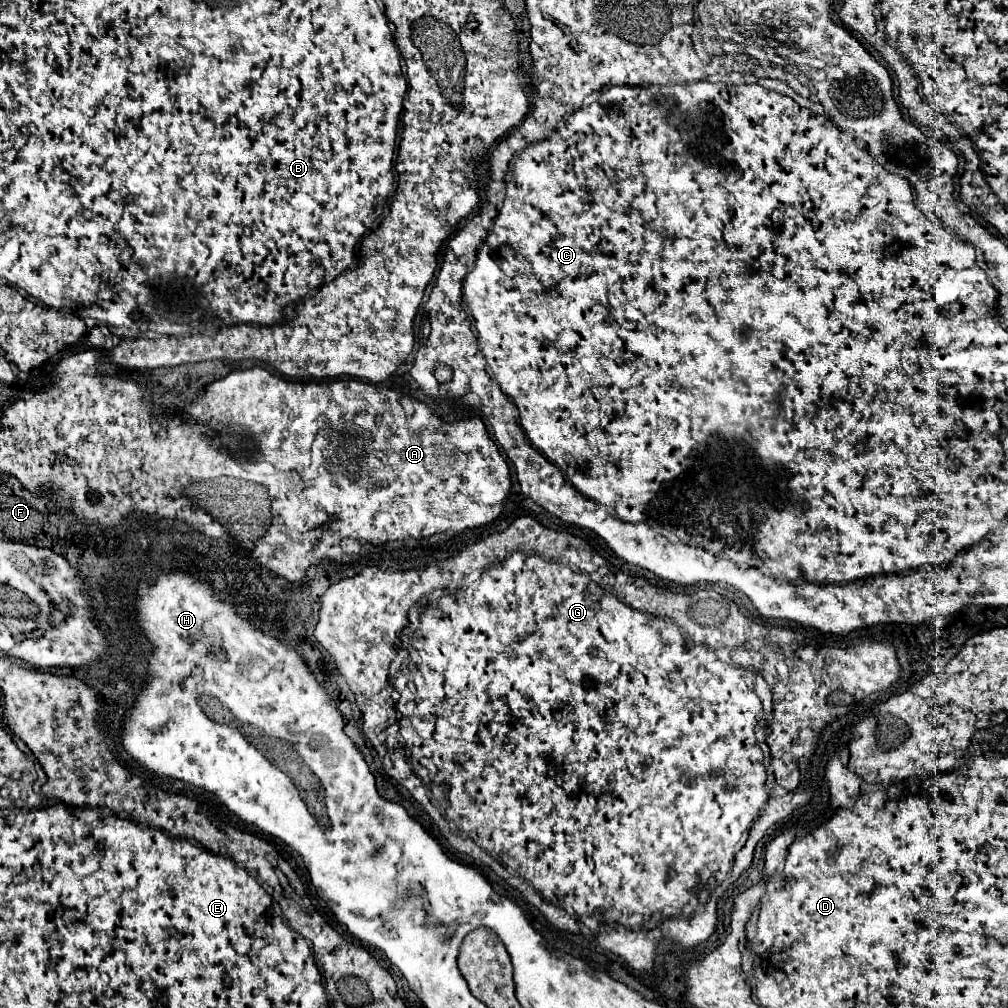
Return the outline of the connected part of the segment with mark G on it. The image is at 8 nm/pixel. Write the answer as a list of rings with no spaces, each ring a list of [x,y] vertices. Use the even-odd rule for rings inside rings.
[[[521,516],[521,517],[517,517],[517,518],[516,518],[516,519],[515,519],[515,520],[514,520],[514,521],[513,521],[513,523],[512,523],[512,524],[511,524],[511,525],[510,525],[510,526],[509,526],[509,527],[508,527],[508,528],[506,528],[506,529],[505,529],[505,530],[504,530],[504,531],[502,531],[502,532],[500,532],[500,533],[498,533],[498,536],[499,536],[499,537],[496,537],[496,538],[495,538],[495,542],[497,542],[497,544],[496,544],[496,543],[495,543],[495,545],[497,545],[497,547],[499,547],[499,549],[498,549],[498,550],[480,550],[480,541],[478,541],[478,542],[474,542],[474,543],[470,543],[470,544],[468,544],[468,545],[466,545],[466,546],[465,546],[465,547],[464,547],[464,548],[463,548],[463,549],[462,549],[462,550],[461,550],[461,551],[459,551],[459,552],[457,552],[457,554],[456,554],[456,555],[455,555],[455,554],[453,554],[453,556],[452,556],[452,557],[450,557],[450,558],[448,558],[448,559],[446,559],[446,560],[444,560],[444,561],[441,561],[441,562],[437,562],[437,563],[433,563],[433,564],[430,564],[430,565],[428,565],[428,566],[427,566],[427,567],[425,567],[425,568],[421,568],[421,570],[419,570],[419,568],[413,568],[413,570],[405,570],[405,572],[403,572],[403,570],[397,570],[397,572],[393,572],[393,570],[383,570],[383,568],[379,568],[379,566],[367,566],[367,568],[363,568],[363,572],[361,572],[361,574],[357,574],[357,576],[351,576],[351,578],[345,578],[345,580],[339,580],[339,582],[335,582],[335,584],[331,584],[331,586],[329,586],[329,588],[327,588],[327,590],[325,590],[325,594],[323,594],[323,596],[321,596],[321,610],[319,610],[319,622],[317,622],[317,626],[315,626],[315,638],[317,638],[317,640],[319,640],[319,642],[321,642],[321,644],[323,644],[323,648],[325,648],[325,650],[327,650],[327,652],[329,652],[329,654],[331,654],[331,656],[333,656],[333,658],[337,658],[337,668],[339,668],[339,672],[341,672],[341,676],[343,676],[343,678],[345,678],[345,680],[347,680],[347,684],[349,684],[349,688],[351,688],[351,690],[353,690],[353,692],[355,692],[355,698],[357,698],[357,704],[359,704],[359,708],[361,708],[361,712],[363,712],[363,734],[365,734],[365,736],[367,736],[367,738],[369,738],[369,740],[371,740],[371,744],[373,744],[373,746],[375,746],[375,748],[377,748],[377,750],[379,750],[379,754],[381,754],[381,758],[383,758],[383,756],[385,756],[385,754],[387,754],[387,752],[385,752],[385,748],[387,748],[387,746],[385,746],[385,744],[383,744],[383,742],[379,742],[379,734],[381,734],[381,732],[383,732],[383,730],[385,730],[385,728],[387,728],[387,726],[391,726],[391,724],[395,724],[395,722],[397,722],[397,712],[399,712],[399,734],[401,734],[401,738],[403,738],[403,742],[405,742],[405,746],[407,746],[407,750],[409,750],[409,762],[411,762],[411,766],[413,766],[413,770],[411,770],[411,766],[409,766],[409,764],[407,764],[407,758],[405,758],[405,756],[403,756],[403,754],[401,754],[401,750],[399,750],[399,754],[393,754],[393,756],[391,756],[391,768],[385,768],[385,770],[391,770],[391,772],[389,772],[389,774],[391,774],[391,776],[393,776],[393,778],[395,778],[395,780],[397,780],[397,782],[399,782],[399,784],[401,784],[401,786],[405,786],[405,788],[407,788],[407,790],[409,790],[409,792],[411,792],[411,794],[413,794],[413,796],[415,796],[415,798],[423,798],[423,796],[427,796],[427,788],[429,788],[429,786],[431,786],[431,794],[433,794],[433,798],[435,798],[435,800],[437,800],[437,802],[439,802],[439,806],[441,806],[441,808],[442,808],[442,810],[443,810],[443,813],[444,813],[444,814],[445,814],[445,816],[446,816],[446,817],[447,817],[447,819],[448,819],[448,820],[449,820],[449,821],[451,821],[451,822],[455,822],[455,826],[457,826],[457,828],[459,828],[459,832],[461,832],[461,834],[465,834],[465,836],[467,836],[467,838],[471,838],[471,840],[467,840],[467,838],[461,838],[461,836],[457,836],[457,834],[453,834],[453,832],[449,832],[449,836],[445,836],[445,838],[447,838],[447,840],[449,840],[449,842],[451,842],[451,844],[453,844],[453,848],[457,848],[457,850],[459,850],[459,852],[463,852],[463,854],[467,854],[467,856],[471,856],[471,858],[475,858],[475,860],[481,860],[481,862],[485,862],[485,852],[488,852],[488,854],[489,854],[489,855],[490,855],[490,856],[492,856],[492,857],[493,857],[493,858],[494,858],[494,859],[495,859],[495,860],[496,860],[496,862],[485,862],[485,864],[487,864],[487,866],[489,866],[489,868],[493,868],[493,870],[494,870],[494,871],[495,871],[495,873],[496,873],[496,874],[497,874],[497,875],[498,875],[498,876],[501,876],[501,878],[503,878],[503,880],[505,880],[505,882],[509,882],[509,884],[511,884],[511,886],[513,886],[513,888],[517,888],[517,890],[519,890],[519,892],[521,892],[521,894],[523,894],[523,896],[525,896],[525,898],[527,898],[527,902],[531,902],[531,904],[533,904],[533,906],[537,906],[537,908],[539,908],[539,910],[541,910],[541,912],[543,912],[543,914],[545,914],[545,918],[547,918],[547,920],[549,920],[549,922],[551,922],[551,924],[553,924],[553,926],[555,926],[555,928],[561,928],[561,930],[565,930],[565,932],[573,932],[573,934],[581,934],[581,936],[587,936],[587,938],[589,938],[589,936],[599,936],[599,942],[601,942],[601,940],[603,940],[603,942],[601,942],[601,946],[603,946],[603,948],[605,948],[605,950],[609,950],[609,952],[613,952],[613,954],[617,954],[617,956],[619,956],[619,958],[623,958],[623,960],[625,960],[625,962],[627,962],[627,964],[629,964],[629,966],[631,966],[631,968],[633,968],[633,970],[641,970],[641,972],[651,972],[651,970],[653,970],[653,964],[655,964],[655,948],[657,948],[657,942],[659,942],[659,940],[663,940],[663,934],[661,934],[661,930],[649,930],[649,932],[647,932],[647,930],[643,930],[643,928],[633,928],[633,927],[634,927],[634,926],[635,926],[635,925],[634,925],[634,924],[641,924],[641,922],[643,922],[643,920],[645,920],[645,918],[646,918],[646,919],[648,919],[648,918],[653,918],[653,920],[663,920],[663,918],[679,918],[679,916],[691,916],[691,914],[693,914],[693,912],[695,912],[695,910],[697,910],[697,908],[699,908],[699,906],[701,906],[701,904],[705,904],[705,902],[707,902],[707,898],[709,898],[709,894],[711,894],[711,892],[713,892],[713,890],[715,890],[715,888],[717,888],[717,886],[719,886],[719,884],[721,884],[721,882],[723,882],[723,880],[725,880],[725,878],[726,878],[726,880],[725,880],[725,881],[724,881],[724,883],[725,883],[725,884],[726,884],[726,890],[727,890],[727,888],[728,888],[728,887],[729,887],[729,886],[730,886],[730,885],[731,885],[731,884],[733,884],[733,883],[734,883],[734,882],[735,882],[735,881],[736,881],[736,880],[737,880],[737,879],[738,879],[738,878],[739,878],[739,877],[740,877],[740,875],[741,875],[741,874],[742,874],[742,872],[743,872],[743,871],[744,871],[744,870],[746,870],[746,869],[747,869],[747,868],[749,868],[749,867],[750,867],[750,866],[751,866],[751,863],[752,863],[752,860],[753,860],[753,856],[754,856],[754,851],[755,851],[755,848],[756,848],[756,846],[757,846],[757,844],[758,844],[758,842],[759,842],[759,841],[760,841],[760,840],[761,840],[761,838],[762,838],[762,837],[763,837],[763,836],[764,836],[764,835],[765,835],[765,833],[766,833],[766,831],[767,831],[767,830],[768,830],[768,828],[770,828],[770,827],[771,827],[771,826],[772,826],[772,825],[774,825],[774,824],[775,824],[775,823],[776,823],[776,822],[778,822],[778,821],[780,821],[780,820],[781,820],[781,818],[782,818],[782,816],[776,816],[776,815],[775,815],[775,814],[773,814],[773,787],[770,787],[770,788],[772,788],[772,789],[769,789],[769,787],[767,787],[767,770],[765,770],[765,766],[763,766],[763,750],[761,750],[761,748],[759,748],[759,744],[757,744],[757,734],[755,734],[755,726],[757,726],[757,724],[759,724],[759,722],[761,722],[761,720],[770,720],[770,722],[767,722],[767,725],[766,725],[766,723],[765,723],[765,724],[764,724],[764,731],[765,731],[765,728],[766,728],[766,732],[765,732],[765,733],[766,733],[766,737],[767,737],[767,744],[769,744],[769,748],[771,748],[771,768],[773,768],[773,773],[772,773],[772,778],[773,778],[773,774],[775,774],[775,782],[776,782],[776,784],[778,784],[778,785],[780,785],[780,786],[782,786],[782,787],[783,787],[783,788],[784,788],[784,789],[785,789],[785,790],[788,790],[788,791],[794,791],[794,790],[795,790],[795,789],[797,789],[797,787],[799,787],[799,786],[800,786],[800,785],[801,785],[801,786],[804,786],[804,790],[799,790],[799,792],[795,792],[795,800],[793,800],[793,806],[787,806],[787,808],[791,808],[791,810],[795,810],[795,808],[799,808],[799,806],[805,806],[805,804],[807,804],[807,802],[809,802],[809,800],[811,800],[811,790],[810,790],[810,784],[809,784],[809,782],[811,782],[811,781],[810,781],[810,780],[811,780],[811,779],[810,779],[810,778],[809,778],[809,776],[803,776],[803,766],[809,766],[809,762],[811,762],[811,756],[812,756],[812,755],[813,755],[813,753],[814,753],[814,750],[815,750],[815,747],[816,747],[816,746],[817,746],[817,740],[819,740],[819,734],[821,734],[821,730],[823,730],[823,728],[825,728],[825,726],[827,726],[827,724],[831,724],[831,722],[833,722],[833,720],[835,720],[835,718],[839,718],[839,716],[843,716],[843,714],[845,714],[845,712],[847,712],[847,708],[849,708],[849,706],[851,706],[851,704],[855,704],[855,698],[859,698],[859,700],[863,700],[863,698],[865,698],[865,696],[869,696],[869,694],[873,694],[873,692],[879,692],[879,690],[885,690],[885,688],[889,688],[889,686],[891,686],[891,684],[893,684],[893,682],[895,682],[895,680],[897,680],[897,678],[899,678],[899,674],[901,674],[901,666],[899,666],[899,662],[897,662],[897,656],[895,656],[895,648],[893,648],[893,644],[889,644],[889,642],[865,642],[865,644],[857,644],[857,646],[851,646],[851,648],[835,648],[835,646],[821,646],[821,647],[819,647],[819,648],[818,648],[818,647],[815,647],[815,646],[813,646],[813,645],[803,645],[803,644],[802,644],[802,643],[801,643],[801,642],[800,642],[800,640],[802,640],[802,641],[803,641],[803,636],[802,636],[802,634],[801,634],[801,633],[800,633],[800,632],[798,632],[798,631],[796,631],[796,630],[791,630],[791,629],[786,629],[786,628],[777,628],[777,630],[783,630],[783,634],[781,634],[781,638],[783,638],[783,640],[781,640],[781,642],[779,642],[779,646],[781,646],[781,648],[777,648],[777,646],[775,646],[775,644],[771,644],[771,642],[769,642],[769,640],[761,640],[761,638],[769,638],[769,630],[767,630],[767,628],[765,628],[765,626],[759,626],[759,624],[755,624],[755,622],[753,622],[753,620],[749,620],[749,618],[745,618],[745,616],[743,616],[743,614],[741,614],[741,610],[739,610],[739,608],[737,608],[737,606],[735,606],[735,602],[731,602],[731,600],[727,600],[727,598],[724,598],[724,597],[723,597],[723,596],[721,596],[721,595],[720,595],[720,594],[718,594],[718,593],[716,593],[716,592],[715,592],[715,591],[713,591],[713,590],[700,590],[700,591],[698,591],[698,592],[695,592],[695,594],[675,594],[675,592],[671,592],[671,590],[667,590],[667,588],[659,588],[659,586],[657,586],[657,585],[653,585],[653,584],[649,584],[649,582],[648,582],[648,580],[646,580],[646,579],[644,579],[644,578],[641,578],[641,577],[632,577],[632,576],[631,576],[631,575],[629,575],[629,574],[627,574],[627,573],[625,573],[625,572],[622,572],[622,571],[621,571],[621,570],[618,570],[618,571],[616,571],[616,572],[613,572],[613,573],[612,573],[612,570],[611,570],[611,569],[610,569],[610,567],[609,567],[609,569],[608,569],[608,568],[607,568],[607,567],[606,567],[606,566],[605,566],[605,567],[604,567],[604,568],[602,568],[602,569],[601,569],[601,568],[600,568],[600,569],[599,569],[599,571],[597,571],[597,572],[593,572],[593,573],[590,573],[590,574],[588,574],[588,573],[583,573],[583,572],[575,572],[575,570],[571,570],[571,568],[569,568],[569,566],[577,566],[577,568],[581,568],[581,566],[579,566],[579,564],[581,564],[581,560],[579,560],[579,556],[577,556],[577,552],[575,552],[575,544],[573,544],[573,546],[571,546],[571,544],[567,544],[567,546],[563,546],[563,552],[558,552],[558,546],[561,546],[561,545],[562,545],[562,544],[565,544],[565,545],[566,545],[566,538],[568,538],[568,536],[569,536],[569,535],[568,535],[568,533],[566,533],[566,532],[559,532],[559,531],[554,531],[554,530],[552,530],[552,529],[550,529],[550,528],[547,528],[547,527],[545,527],[545,526],[543,526],[543,525],[541,525],[541,524],[540,524],[540,523],[538,523],[538,522],[537,522],[537,521],[536,521],[536,520],[535,520],[535,518],[533,518],[533,517],[531,517],[531,516]],[[496,559],[498,559],[498,561],[501,561],[501,562],[499,562],[499,564],[496,564],[496,563],[494,563],[494,564],[492,564],[492,563],[493,563],[493,562],[494,562],[494,561],[495,561],[495,560],[496,560]],[[453,580],[463,580],[463,583],[462,583],[462,584],[461,584],[461,585],[460,585],[460,586],[459,586],[459,587],[458,587],[458,588],[457,588],[457,589],[456,589],[456,590],[455,590],[455,591],[446,591],[446,590],[445,590],[445,588],[447,588],[447,590],[453,590],[453,588],[455,588],[455,584],[453,584]],[[423,596],[428,596],[428,597],[427,597],[427,598],[425,598],[425,599],[423,599],[423,600],[424,600],[424,602],[425,602],[425,606],[423,606],[423,608],[421,608],[421,612],[419,612],[419,626],[417,626],[417,630],[413,630],[413,632],[411,632],[411,634],[409,634],[409,646],[407,646],[407,652],[409,652],[409,660],[407,660],[407,670],[409,670],[409,672],[407,672],[407,674],[399,674],[399,676],[397,676],[397,678],[393,678],[393,680],[391,680],[391,682],[393,682],[393,688],[395,688],[395,690],[397,690],[397,692],[399,692],[399,694],[401,694],[401,696],[399,696],[399,700],[397,700],[397,704],[393,704],[393,700],[391,700],[391,684],[389,684],[389,678],[387,678],[387,676],[389,676],[389,664],[391,664],[391,662],[393,662],[393,658],[395,658],[395,654],[397,654],[397,646],[395,646],[395,642],[393,642],[393,640],[395,640],[395,636],[393,636],[393,634],[391,634],[391,632],[389,632],[389,628],[405,628],[405,626],[407,626],[407,624],[409,624],[409,620],[407,620],[407,610],[409,610],[409,606],[411,606],[411,604],[413,604],[413,602],[417,602],[417,600],[419,600],[419,598],[423,598]],[[786,645],[794,645],[794,646],[795,646],[795,645],[796,645],[796,646],[797,646],[797,650],[795,650],[795,652],[793,652],[793,656],[791,656],[791,658],[789,658],[789,657],[786,657],[786,656],[785,656],[785,655],[784,655],[784,654],[783,654],[783,650],[782,650],[782,646],[786,646]],[[753,646],[755,646],[755,654],[757,654],[757,662],[755,662],[755,664],[753,664],[753,666],[739,666],[739,664],[749,664],[749,652],[753,652]],[[753,820],[755,820],[755,821],[754,821],[754,822],[755,822],[755,824],[754,824],[754,823],[753,823],[753,826],[752,826],[752,828],[751,828],[751,829],[750,829],[750,831],[749,831],[749,837],[748,837],[748,840],[747,840],[747,841],[746,841],[746,843],[745,843],[745,845],[744,845],[744,847],[743,847],[743,848],[742,848],[742,849],[741,849],[741,850],[740,850],[740,851],[739,851],[739,852],[738,852],[738,853],[737,853],[737,854],[735,854],[735,846],[737,846],[737,842],[739,842],[739,840],[741,840],[741,834],[743,834],[743,832],[745,832],[745,830],[749,830],[749,826],[751,826],[751,822],[753,822]],[[563,908],[571,908],[571,910],[573,910],[573,912],[575,912],[575,914],[577,914],[577,916],[591,916],[591,918],[595,918],[595,920],[597,920],[597,922],[601,922],[601,924],[611,924],[611,925],[612,925],[612,924],[613,924],[613,923],[617,923],[617,926],[615,926],[615,930],[613,930],[613,928],[611,928],[611,926],[603,926],[603,928],[605,928],[605,930],[599,930],[599,932],[591,932],[591,930],[589,930],[589,928],[587,928],[587,926],[583,926],[583,924],[581,924],[581,922],[579,922],[579,918],[577,918],[577,916],[571,916],[571,914],[567,914],[567,912],[565,912],[565,910],[563,910]]]

